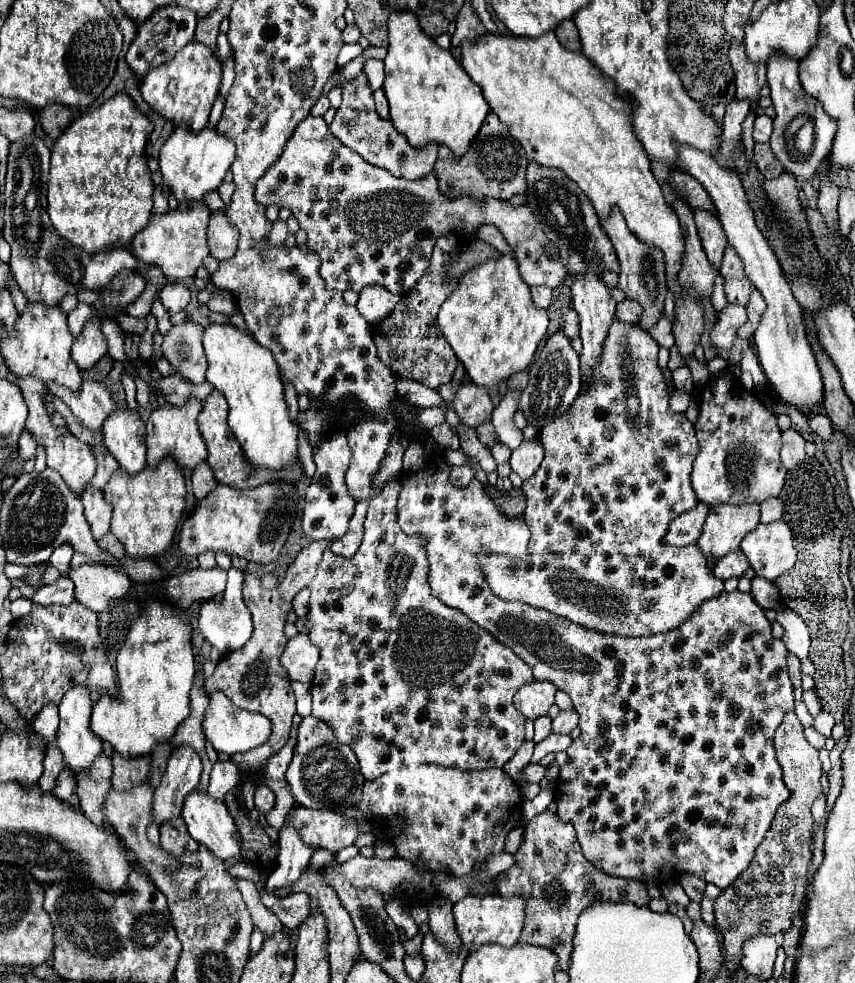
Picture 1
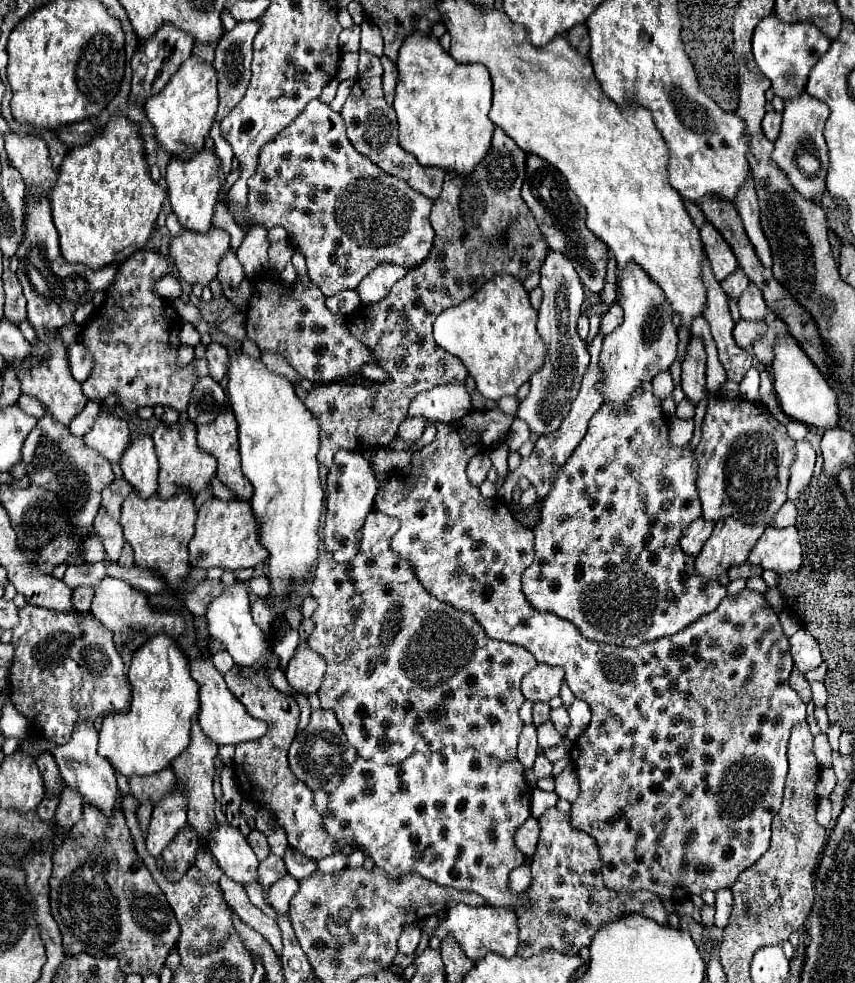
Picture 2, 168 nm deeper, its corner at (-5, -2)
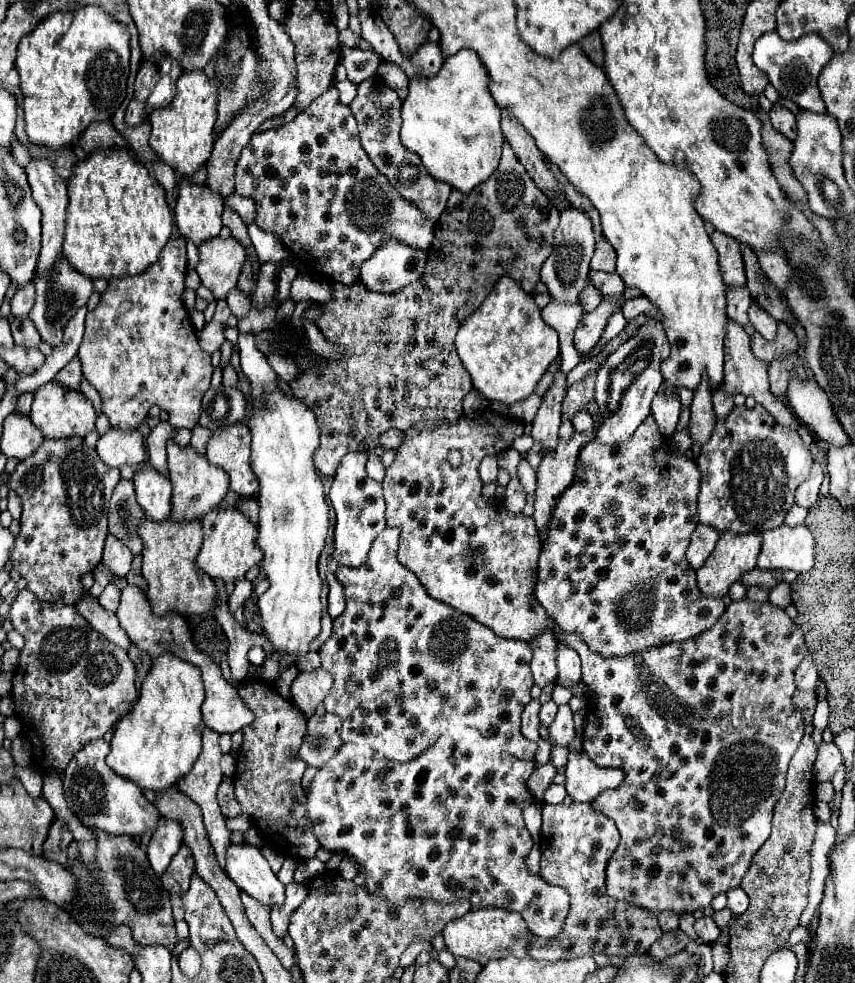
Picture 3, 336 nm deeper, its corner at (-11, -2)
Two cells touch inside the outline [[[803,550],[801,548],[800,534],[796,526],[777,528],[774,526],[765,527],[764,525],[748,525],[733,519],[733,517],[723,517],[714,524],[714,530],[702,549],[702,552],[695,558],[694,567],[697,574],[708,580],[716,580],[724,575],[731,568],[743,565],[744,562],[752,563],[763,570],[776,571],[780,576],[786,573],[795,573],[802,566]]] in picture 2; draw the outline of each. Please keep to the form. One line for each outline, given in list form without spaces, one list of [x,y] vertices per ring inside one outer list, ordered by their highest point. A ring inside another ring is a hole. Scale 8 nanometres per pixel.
[[[733,517],[719,519],[702,552],[695,558],[697,574],[716,580],[731,568],[743,565],[764,530],[764,525],[744,524]]]
[[[796,526],[785,528],[765,527],[764,533],[762,533],[747,557],[747,562],[759,566],[763,570],[776,571],[780,576],[798,571],[802,566],[802,561],[803,550],[801,548],[800,534],[798,534]]]

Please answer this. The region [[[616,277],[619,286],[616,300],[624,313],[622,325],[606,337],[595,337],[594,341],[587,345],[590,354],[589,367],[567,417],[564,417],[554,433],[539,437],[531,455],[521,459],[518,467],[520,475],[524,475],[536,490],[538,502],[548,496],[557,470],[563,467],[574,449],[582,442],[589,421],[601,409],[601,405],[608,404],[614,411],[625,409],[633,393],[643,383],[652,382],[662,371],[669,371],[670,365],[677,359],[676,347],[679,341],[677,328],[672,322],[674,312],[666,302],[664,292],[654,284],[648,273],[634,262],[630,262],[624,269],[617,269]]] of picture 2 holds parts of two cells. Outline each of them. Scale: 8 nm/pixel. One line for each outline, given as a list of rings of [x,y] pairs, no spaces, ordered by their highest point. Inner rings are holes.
[[[630,262],[626,268],[616,270],[619,293],[617,303],[620,303],[624,321],[620,327],[615,329],[612,334],[603,337],[602,350],[599,355],[598,368],[601,372],[601,381],[596,383],[596,390],[600,392],[603,398],[603,404],[608,404],[611,410],[617,411],[627,407],[631,401],[633,393],[645,382],[652,382],[652,379],[662,371],[669,371],[670,365],[675,362],[676,351],[678,346],[677,328],[672,322],[672,309],[666,302],[664,292],[659,289],[658,285],[650,279],[648,273],[641,269],[634,262]]]
[[[597,336],[593,340],[590,345],[587,345],[590,354],[588,370],[584,374],[579,393],[576,396],[576,400],[572,401],[567,417],[564,417],[564,420],[560,422],[558,429],[555,429],[554,433],[539,437],[535,442],[531,455],[521,459],[520,467],[518,467],[520,475],[524,475],[524,478],[531,483],[531,487],[536,490],[538,502],[548,496],[557,470],[559,470],[559,467],[563,467],[569,457],[572,456],[574,449],[582,442],[586,435],[589,421],[592,420],[592,417],[601,409],[603,404],[603,398],[600,392],[596,390],[596,383],[601,381],[598,360],[602,350],[603,337]]]

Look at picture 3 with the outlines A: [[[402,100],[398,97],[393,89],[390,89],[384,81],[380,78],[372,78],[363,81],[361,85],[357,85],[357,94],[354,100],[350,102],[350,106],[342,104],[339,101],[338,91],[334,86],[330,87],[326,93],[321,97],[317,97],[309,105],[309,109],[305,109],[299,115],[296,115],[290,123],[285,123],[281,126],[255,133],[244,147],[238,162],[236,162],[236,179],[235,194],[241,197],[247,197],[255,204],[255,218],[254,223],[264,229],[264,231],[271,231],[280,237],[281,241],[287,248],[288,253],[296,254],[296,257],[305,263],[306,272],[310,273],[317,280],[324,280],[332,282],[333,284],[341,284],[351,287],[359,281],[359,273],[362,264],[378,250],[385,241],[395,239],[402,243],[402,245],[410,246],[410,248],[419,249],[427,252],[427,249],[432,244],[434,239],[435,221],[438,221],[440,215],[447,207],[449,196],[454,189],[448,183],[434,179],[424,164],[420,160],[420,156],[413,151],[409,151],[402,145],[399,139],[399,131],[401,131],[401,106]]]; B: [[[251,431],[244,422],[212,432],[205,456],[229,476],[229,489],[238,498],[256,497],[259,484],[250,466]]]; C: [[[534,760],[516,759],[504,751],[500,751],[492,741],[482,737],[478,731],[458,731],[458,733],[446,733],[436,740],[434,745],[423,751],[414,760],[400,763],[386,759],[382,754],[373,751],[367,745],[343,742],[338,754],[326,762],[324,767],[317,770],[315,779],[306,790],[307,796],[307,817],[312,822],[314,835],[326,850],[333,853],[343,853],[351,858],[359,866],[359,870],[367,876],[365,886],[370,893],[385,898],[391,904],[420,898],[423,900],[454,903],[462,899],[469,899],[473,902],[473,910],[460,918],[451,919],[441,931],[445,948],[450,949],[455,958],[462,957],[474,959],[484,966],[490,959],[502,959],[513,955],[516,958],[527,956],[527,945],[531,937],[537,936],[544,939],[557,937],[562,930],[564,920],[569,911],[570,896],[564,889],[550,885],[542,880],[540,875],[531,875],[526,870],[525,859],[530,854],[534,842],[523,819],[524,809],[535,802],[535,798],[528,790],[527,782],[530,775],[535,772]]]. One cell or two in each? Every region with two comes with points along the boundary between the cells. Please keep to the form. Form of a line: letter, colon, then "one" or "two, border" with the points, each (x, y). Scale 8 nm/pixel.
A: two, border (349, 106), (356, 121), (359, 143), (373, 166), (403, 198), (412, 202), (434, 222)
B: one
C: two, border (473, 909), (496, 907), (515, 911), (522, 917), (525, 925), (533, 935)

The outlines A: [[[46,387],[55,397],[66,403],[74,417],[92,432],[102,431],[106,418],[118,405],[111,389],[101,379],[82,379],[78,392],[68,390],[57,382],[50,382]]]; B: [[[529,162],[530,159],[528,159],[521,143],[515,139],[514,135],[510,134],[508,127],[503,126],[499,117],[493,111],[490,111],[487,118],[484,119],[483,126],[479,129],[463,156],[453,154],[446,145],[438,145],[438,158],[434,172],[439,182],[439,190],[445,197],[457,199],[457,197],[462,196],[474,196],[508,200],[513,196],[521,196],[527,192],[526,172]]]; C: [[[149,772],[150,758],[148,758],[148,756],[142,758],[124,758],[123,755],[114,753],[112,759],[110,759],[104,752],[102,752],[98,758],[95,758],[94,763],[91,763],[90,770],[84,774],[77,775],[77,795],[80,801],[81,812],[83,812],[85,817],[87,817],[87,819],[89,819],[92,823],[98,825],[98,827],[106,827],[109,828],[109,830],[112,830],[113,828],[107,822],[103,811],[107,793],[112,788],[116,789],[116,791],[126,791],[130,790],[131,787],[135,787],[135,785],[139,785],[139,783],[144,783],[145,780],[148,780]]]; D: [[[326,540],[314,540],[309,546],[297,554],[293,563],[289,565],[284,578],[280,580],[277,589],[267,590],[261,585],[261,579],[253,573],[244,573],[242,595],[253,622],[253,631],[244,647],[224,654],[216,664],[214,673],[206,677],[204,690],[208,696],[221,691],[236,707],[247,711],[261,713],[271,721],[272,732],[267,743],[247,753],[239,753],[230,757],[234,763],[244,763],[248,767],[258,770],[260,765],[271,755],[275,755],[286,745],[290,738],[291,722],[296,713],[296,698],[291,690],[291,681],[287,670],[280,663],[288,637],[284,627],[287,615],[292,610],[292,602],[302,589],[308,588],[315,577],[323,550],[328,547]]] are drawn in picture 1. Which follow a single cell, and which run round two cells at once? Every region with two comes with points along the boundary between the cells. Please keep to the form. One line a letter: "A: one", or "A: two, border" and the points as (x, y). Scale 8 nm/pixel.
A: one
B: one
C: two, border (112, 759), (110, 774), (112, 787)
D: one

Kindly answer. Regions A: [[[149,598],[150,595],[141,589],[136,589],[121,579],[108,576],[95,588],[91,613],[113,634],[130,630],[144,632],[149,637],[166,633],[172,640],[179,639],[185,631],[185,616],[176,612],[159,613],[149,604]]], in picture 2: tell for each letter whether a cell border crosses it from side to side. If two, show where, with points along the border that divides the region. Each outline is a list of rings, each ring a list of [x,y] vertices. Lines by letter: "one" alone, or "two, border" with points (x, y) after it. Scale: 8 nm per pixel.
A: one

